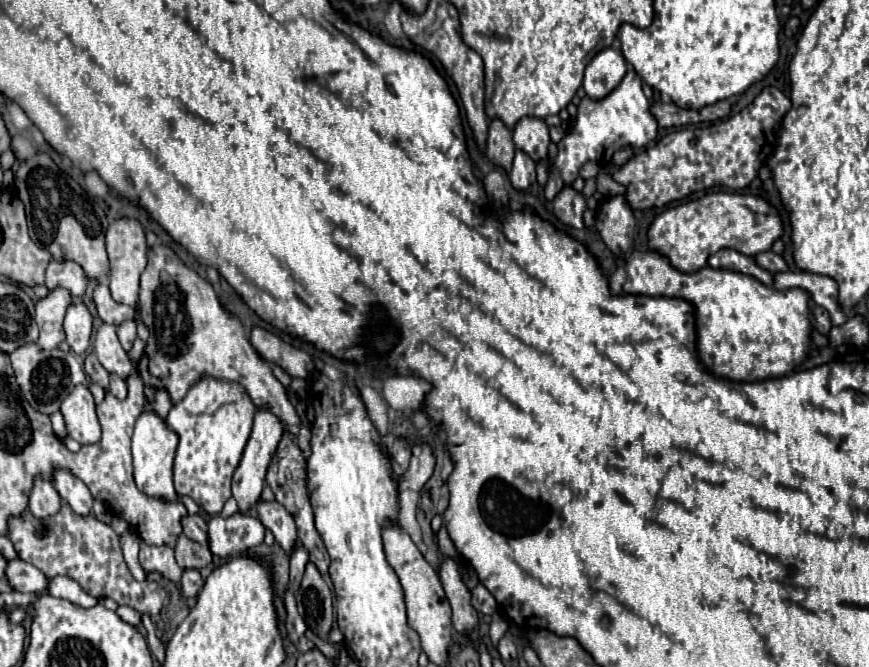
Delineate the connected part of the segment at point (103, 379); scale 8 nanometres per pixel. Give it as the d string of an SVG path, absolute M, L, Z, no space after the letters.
M90 352L84 360L84 370L90 376L92 382L96 382L98 386L102 386L104 390L108 390L108 382L110 382L110 374L102 368L102 364L98 362L98 358L94 356L94 352Z

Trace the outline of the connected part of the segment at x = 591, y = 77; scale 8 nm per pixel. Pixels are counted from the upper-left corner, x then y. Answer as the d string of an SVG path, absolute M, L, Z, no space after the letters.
M604 48L586 66L584 90L592 100L608 96L626 74L626 60L620 50Z

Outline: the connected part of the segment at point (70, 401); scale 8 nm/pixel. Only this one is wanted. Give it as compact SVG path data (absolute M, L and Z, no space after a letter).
M78 384L60 406L60 412L68 426L68 436L80 444L96 444L100 440L100 424L96 418L94 398L88 386Z

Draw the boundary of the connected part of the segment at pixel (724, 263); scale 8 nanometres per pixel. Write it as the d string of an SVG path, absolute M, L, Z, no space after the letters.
M724 248L724 250L716 252L714 256L710 256L708 266L712 266L712 268L736 270L736 272L754 276L754 278L758 278L758 280L760 280L762 284L766 284L766 286L772 286L772 284L774 284L774 274L770 274L770 272L764 270L764 268L760 268L752 256L746 256L746 254L738 252L738 250L732 250L732 248Z

